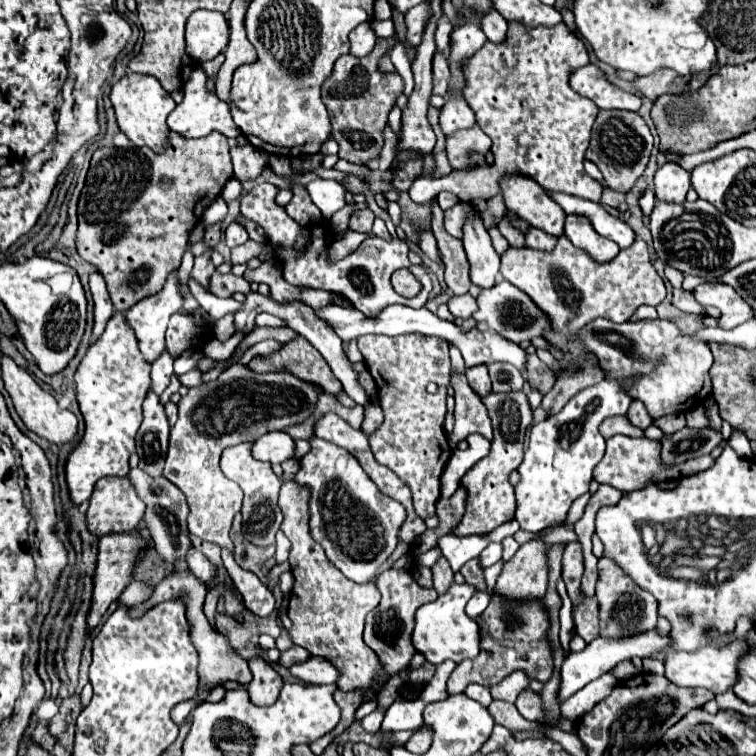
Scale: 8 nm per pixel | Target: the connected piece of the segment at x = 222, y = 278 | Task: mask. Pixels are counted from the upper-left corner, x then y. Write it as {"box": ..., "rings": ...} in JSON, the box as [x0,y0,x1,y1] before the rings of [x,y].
{"box":[208,272,250,298],"rings":[[[214,272],[214,276],[210,276],[208,292],[214,294],[214,296],[218,296],[218,298],[230,298],[234,292],[248,294],[250,292],[250,284],[244,278],[234,276],[232,272],[230,274]]]}

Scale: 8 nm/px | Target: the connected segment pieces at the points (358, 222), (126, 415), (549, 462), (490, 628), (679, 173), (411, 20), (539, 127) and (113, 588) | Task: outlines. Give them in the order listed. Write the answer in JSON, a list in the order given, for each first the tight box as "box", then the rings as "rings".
[{"box":[350,208,374,234],"rings":[[[364,208],[364,210],[358,210],[352,220],[350,220],[350,228],[356,230],[356,232],[364,232],[364,234],[370,234],[372,230],[372,222],[374,222],[374,212]]]},{"box":[66,312,150,506],"rings":[[[116,312],[106,332],[88,348],[76,370],[76,398],[86,428],[78,446],[66,460],[66,484],[70,500],[80,506],[92,494],[94,484],[104,476],[126,476],[128,458],[136,450],[134,438],[142,422],[142,402],[150,386],[150,364],[142,360],[134,332]]]},{"box":[516,380,630,532],"rings":[[[602,380],[602,382],[598,382],[598,384],[590,386],[590,388],[584,388],[574,398],[570,398],[568,404],[558,414],[548,416],[544,422],[538,422],[538,424],[532,426],[530,444],[528,444],[524,460],[522,460],[520,468],[518,468],[522,480],[516,486],[516,520],[518,520],[522,530],[540,532],[544,528],[564,524],[572,502],[578,496],[588,492],[590,482],[592,482],[592,470],[602,460],[604,450],[606,450],[606,440],[598,432],[598,426],[608,416],[626,414],[628,406],[630,406],[630,396],[626,396],[622,386],[624,384],[618,384],[616,380]]]},{"box":[448,594,552,694],"rings":[[[494,594],[490,606],[478,616],[480,624],[480,654],[474,660],[462,660],[448,678],[448,694],[460,694],[468,684],[482,684],[486,688],[498,684],[506,674],[522,670],[538,682],[546,682],[552,676],[552,648],[546,640],[548,616],[540,600],[530,604],[494,604]]]},{"box":[654,162,690,204],"rings":[[[666,162],[656,170],[656,176],[654,176],[656,200],[682,204],[686,200],[688,188],[690,188],[690,174],[678,164]]]},{"box":[406,2,430,48],"rings":[[[426,2],[414,6],[410,12],[406,12],[406,44],[416,48],[422,40],[422,28],[426,26],[426,16],[430,16],[430,8],[426,8]]]},{"box":[408,22,602,204],"rings":[[[508,22],[508,32],[504,42],[500,44],[486,42],[478,52],[474,52],[474,56],[466,58],[462,64],[464,80],[466,80],[462,94],[466,104],[474,110],[476,122],[480,124],[480,128],[492,138],[492,152],[496,156],[494,164],[486,170],[450,172],[448,176],[436,178],[436,180],[422,176],[408,190],[412,202],[426,204],[430,198],[440,194],[442,190],[448,190],[466,202],[472,202],[478,198],[488,200],[502,192],[498,184],[506,174],[508,176],[520,174],[520,176],[532,178],[546,190],[558,190],[558,192],[580,196],[592,202],[600,202],[602,186],[586,174],[582,164],[584,152],[590,144],[590,128],[596,120],[598,106],[568,86],[568,74],[574,68],[586,66],[588,62],[590,62],[588,50],[584,42],[578,36],[574,36],[564,22],[556,26],[536,26],[536,28],[528,28],[520,22]]]},{"box":[88,530,150,632],"rings":[[[142,530],[118,534],[118,536],[102,536],[98,538],[98,556],[96,556],[96,572],[94,572],[94,590],[92,590],[92,604],[88,612],[88,632],[92,632],[102,616],[106,614],[108,606],[118,600],[122,590],[130,584],[130,572],[134,572],[134,560],[138,560],[138,552],[142,548],[150,548],[150,538],[142,536]]]}]

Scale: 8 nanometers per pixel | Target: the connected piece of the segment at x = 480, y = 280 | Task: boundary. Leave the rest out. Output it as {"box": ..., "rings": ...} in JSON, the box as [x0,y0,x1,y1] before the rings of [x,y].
{"box":[464,210,500,288],"rings":[[[476,210],[464,224],[464,250],[470,262],[470,280],[480,288],[492,288],[500,270],[500,256],[492,248],[492,240]]]}

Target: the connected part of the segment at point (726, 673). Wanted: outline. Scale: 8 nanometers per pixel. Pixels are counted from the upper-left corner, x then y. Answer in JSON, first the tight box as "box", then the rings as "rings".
{"box":[664,618,754,694],"rings":[[[738,618],[736,622],[736,636],[738,640],[726,648],[710,648],[710,646],[702,646],[694,652],[678,652],[678,650],[670,650],[664,658],[666,664],[666,672],[664,676],[672,682],[672,684],[680,684],[680,686],[688,686],[688,688],[708,688],[714,694],[722,694],[726,690],[732,688],[732,682],[738,678],[738,658],[742,658],[742,654],[748,652],[746,644],[744,644],[744,636],[746,632],[754,626],[752,618]]]}

